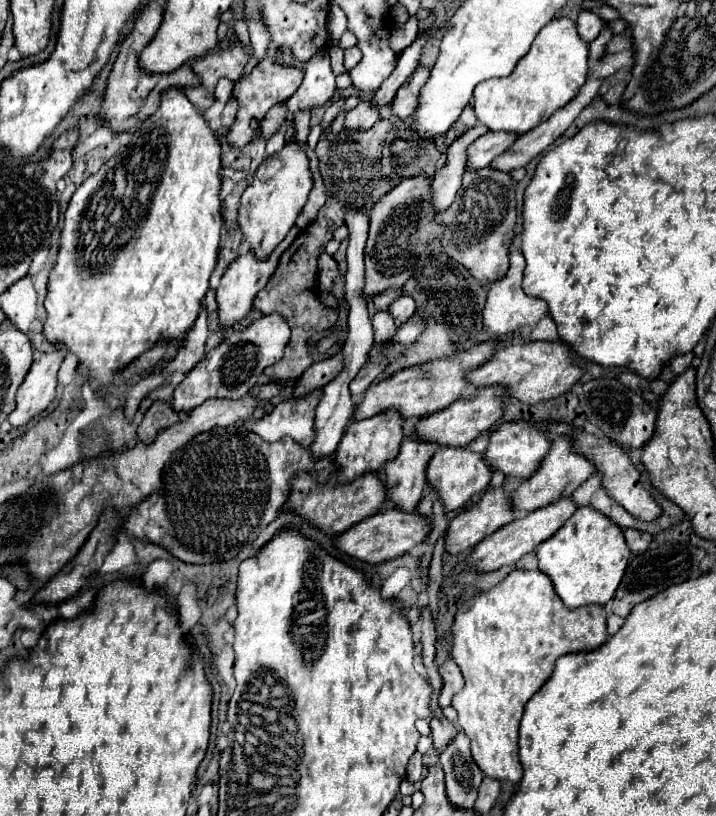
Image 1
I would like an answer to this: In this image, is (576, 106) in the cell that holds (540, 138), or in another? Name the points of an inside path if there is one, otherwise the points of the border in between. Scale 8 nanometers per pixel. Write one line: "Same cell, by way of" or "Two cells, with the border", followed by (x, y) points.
Same cell, by way of (555, 122)

